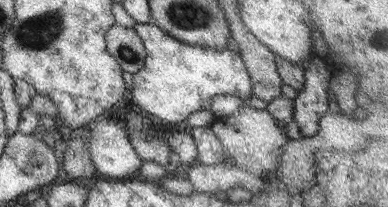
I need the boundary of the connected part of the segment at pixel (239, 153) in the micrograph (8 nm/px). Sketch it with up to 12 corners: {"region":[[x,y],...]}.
{"region":[[248,103],[209,127],[232,162],[260,178],[290,139]]}

